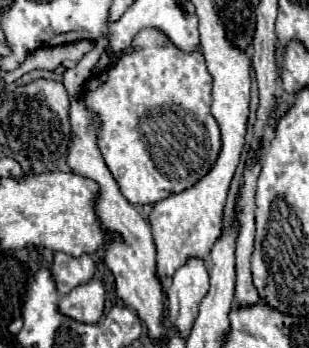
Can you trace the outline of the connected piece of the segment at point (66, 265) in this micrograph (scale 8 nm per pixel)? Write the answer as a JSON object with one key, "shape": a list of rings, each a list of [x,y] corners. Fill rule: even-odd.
{"shape":[[[61,251],[55,253],[53,273],[55,273],[57,289],[61,295],[75,289],[75,285],[87,283],[93,277],[93,271],[95,271],[95,265],[93,265],[93,259],[89,255],[71,257],[71,255],[61,253]]]}

